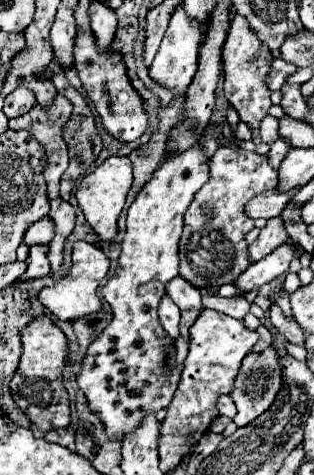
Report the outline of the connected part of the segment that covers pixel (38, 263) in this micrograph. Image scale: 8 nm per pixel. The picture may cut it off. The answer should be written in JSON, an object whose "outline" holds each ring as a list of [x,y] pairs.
{"outline":[[[35,247],[29,249],[29,257],[27,257],[27,271],[23,273],[23,277],[19,279],[19,283],[25,281],[33,281],[39,277],[47,277],[49,275],[49,265],[47,265],[47,247]]]}

